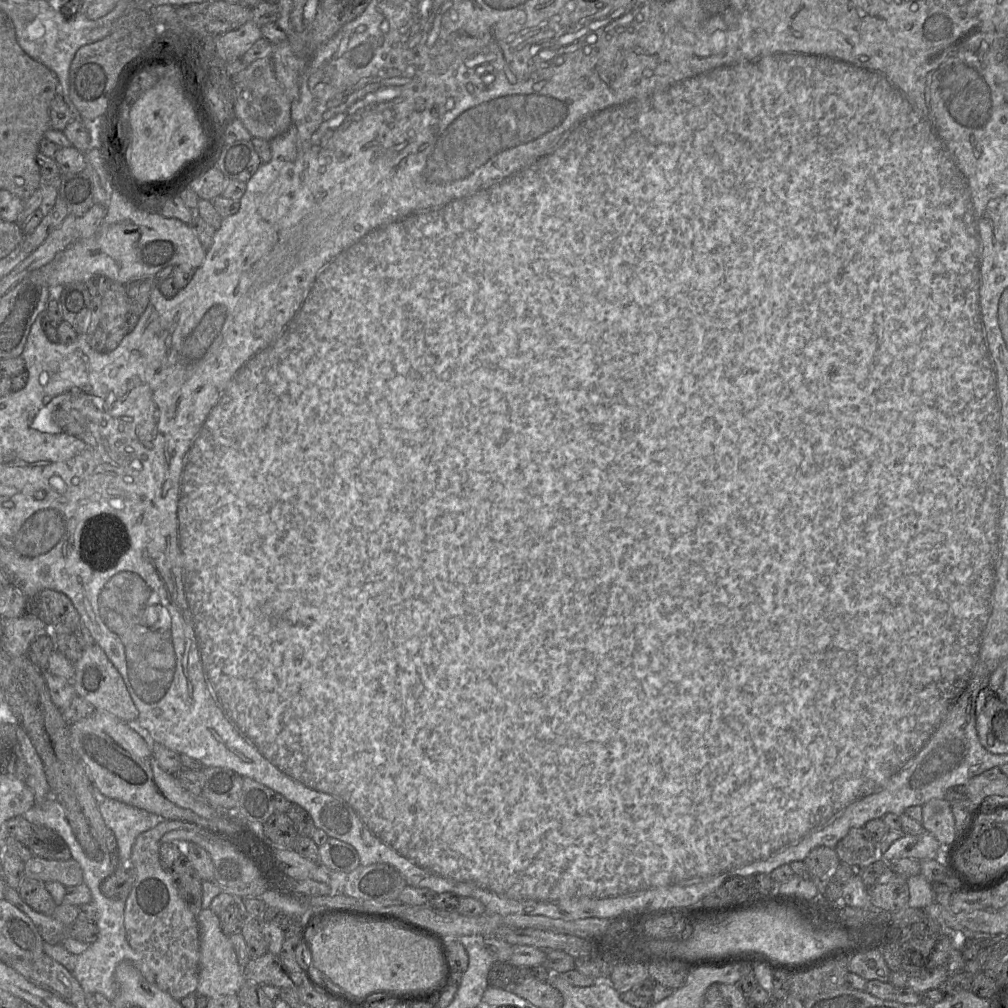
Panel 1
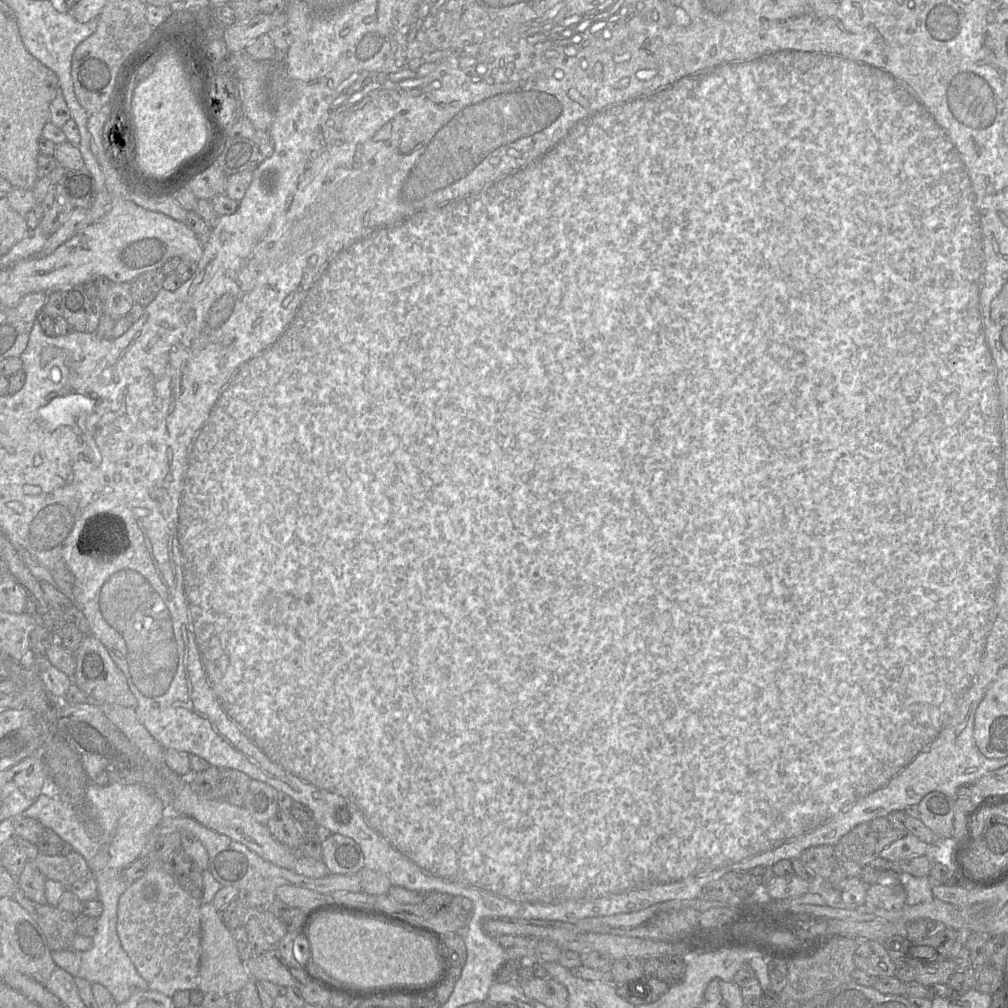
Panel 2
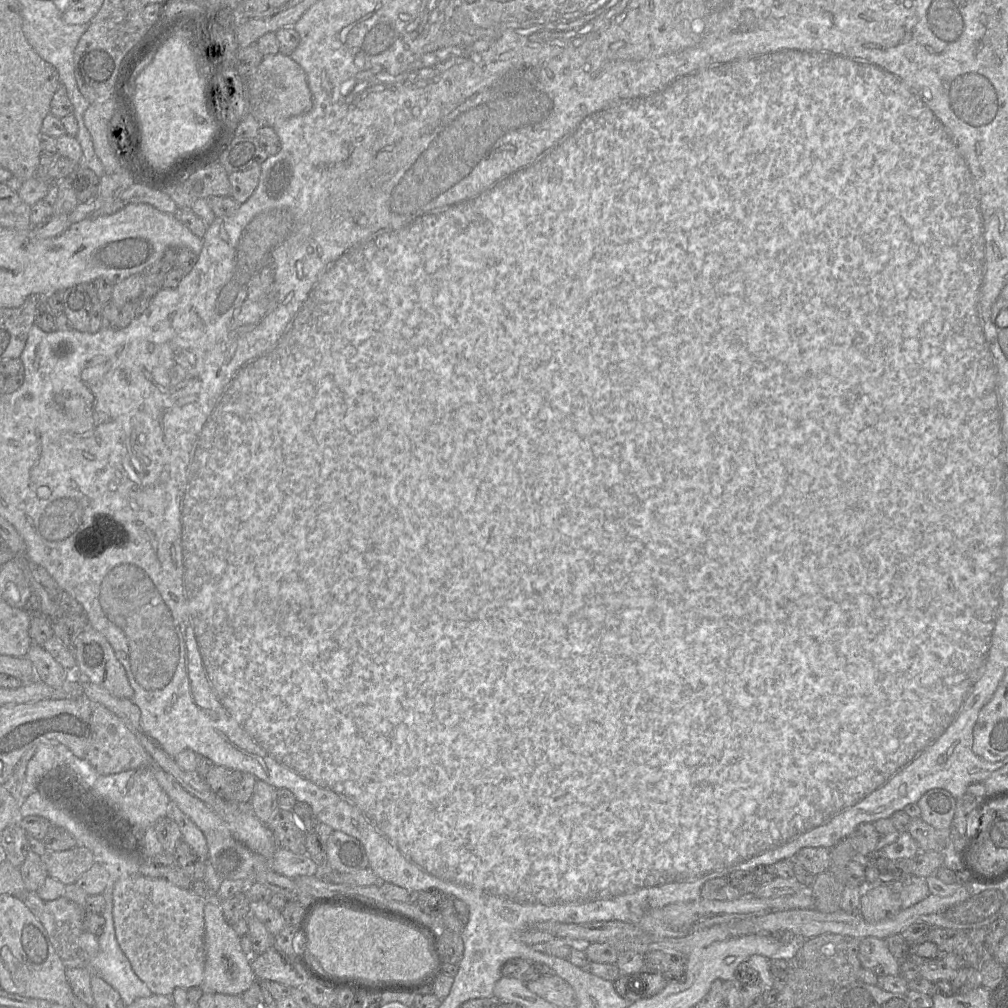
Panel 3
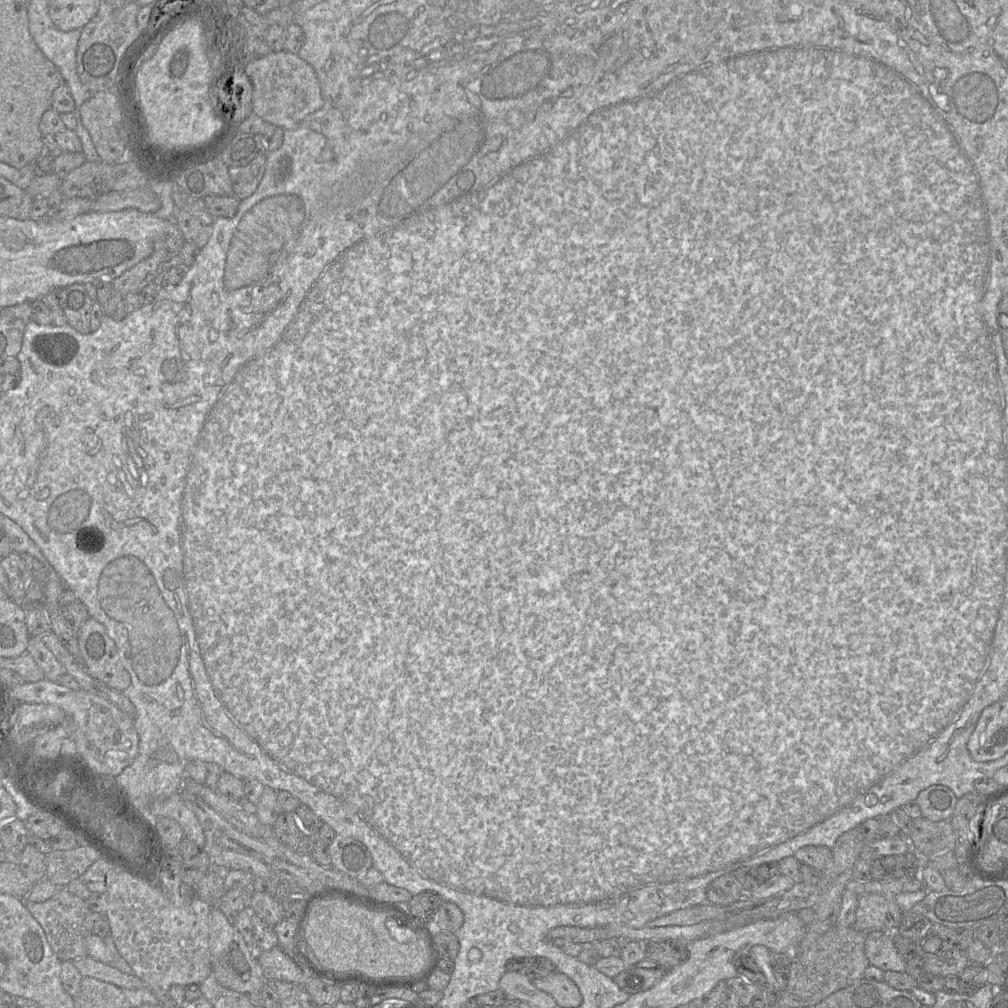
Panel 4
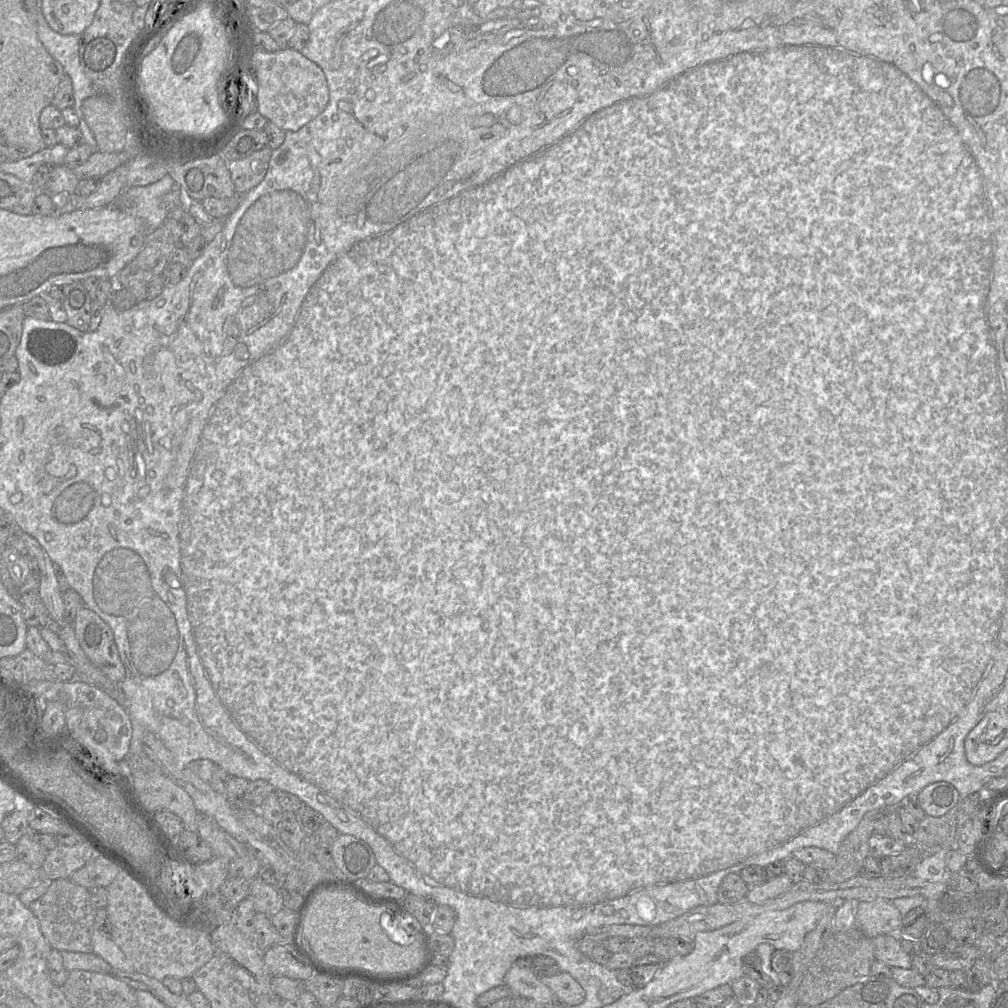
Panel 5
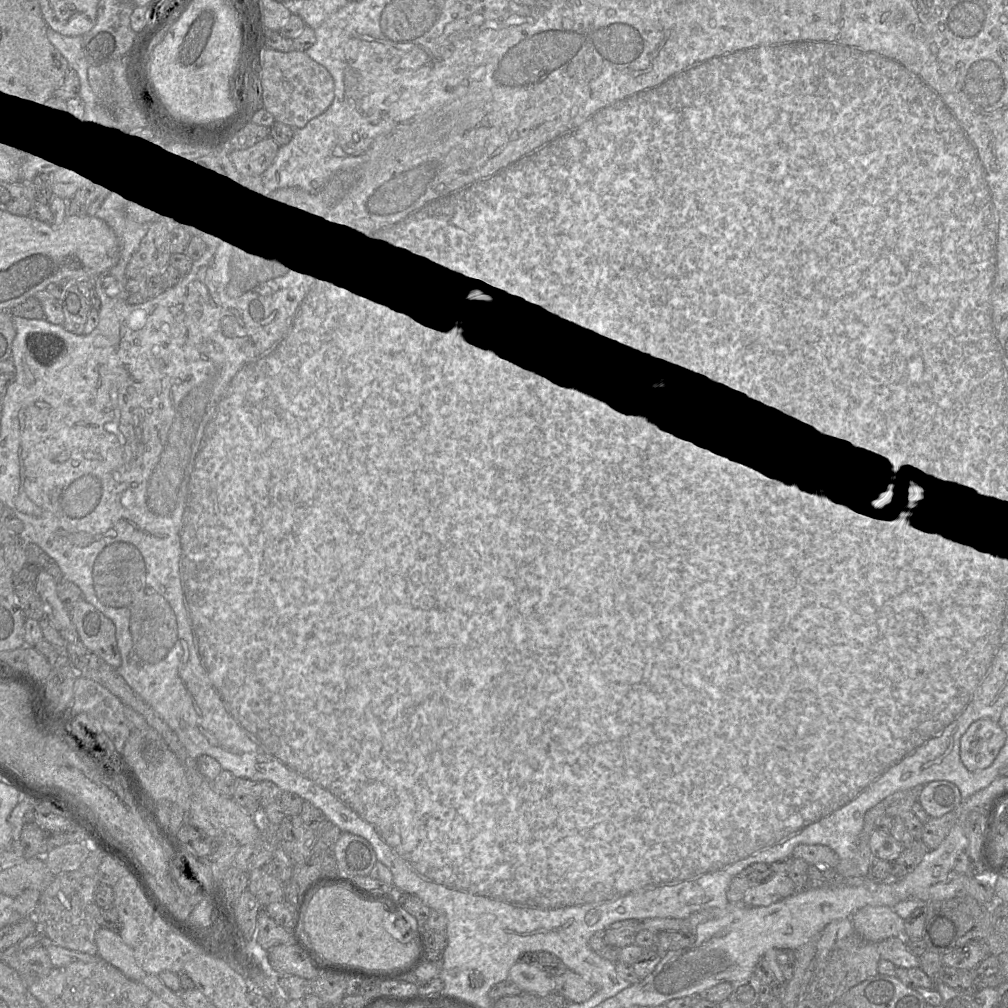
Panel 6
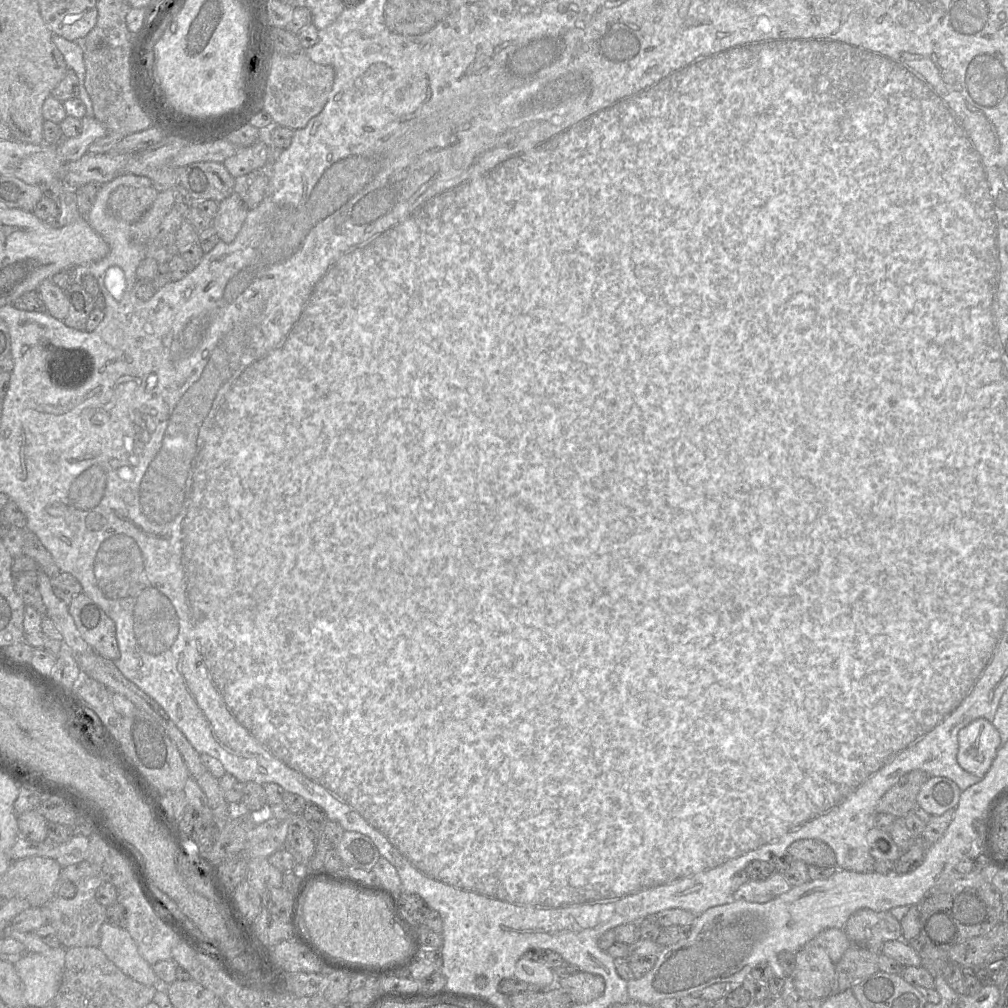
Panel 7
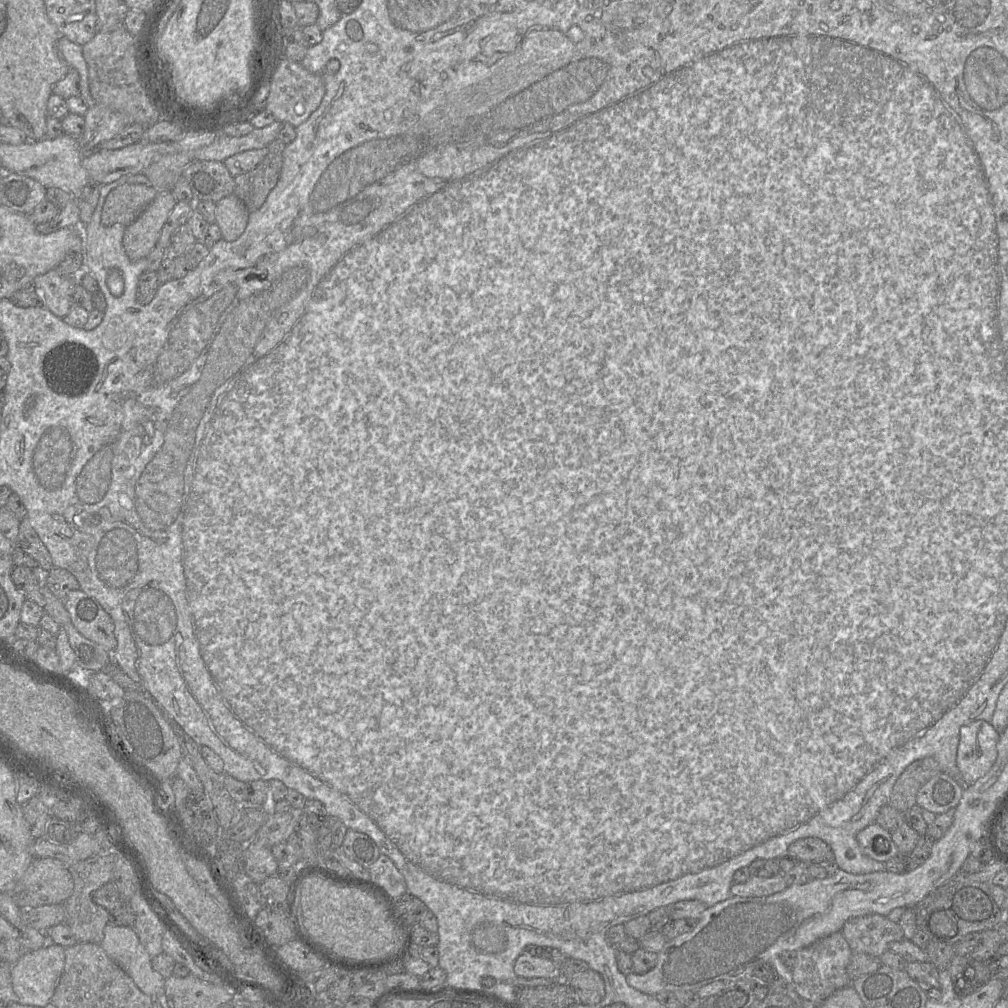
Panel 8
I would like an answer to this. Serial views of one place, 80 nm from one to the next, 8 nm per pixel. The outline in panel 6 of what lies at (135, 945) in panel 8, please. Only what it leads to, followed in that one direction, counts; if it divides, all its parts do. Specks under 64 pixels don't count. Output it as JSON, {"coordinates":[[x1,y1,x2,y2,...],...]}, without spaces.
{"coordinates":[[101,927,95,934,95,942,97,945,97,955,120,970,128,979,140,982,147,973,137,964,131,947,124,943,119,933]]}

